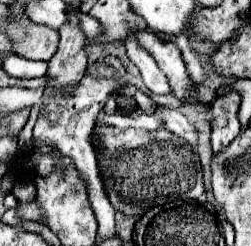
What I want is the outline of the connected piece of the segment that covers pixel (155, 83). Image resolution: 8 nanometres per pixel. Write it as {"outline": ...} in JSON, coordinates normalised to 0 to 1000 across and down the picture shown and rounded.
{"outline":[[[506,175],[498,183],[514,240],[554,272],[570,337],[610,370],[610,378],[641,378],[641,386],[673,386],[681,354],[665,337],[665,305],[649,305],[649,289],[633,289],[633,264],[618,256],[618,240],[562,191],[546,191],[538,175]]]}

